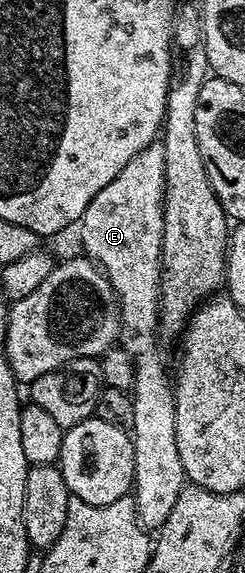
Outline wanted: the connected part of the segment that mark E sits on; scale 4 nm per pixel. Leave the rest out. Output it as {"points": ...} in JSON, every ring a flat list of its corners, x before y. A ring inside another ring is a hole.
{"points":[[160,142,149,144,84,210,80,221,82,228,82,248,89,259,93,260,105,272,108,282,118,296,118,309,122,315,120,347,130,355,134,367,134,386,132,399,134,402,134,486,132,499,138,511,138,522,147,530,158,530,168,518,172,506,184,487,184,473,180,454,176,450,176,418,174,417,174,389,172,376,166,373,166,364,162,361,162,352,158,349,160,329,158,326,158,306,162,286,162,198,166,187,166,158,164,146]]}

